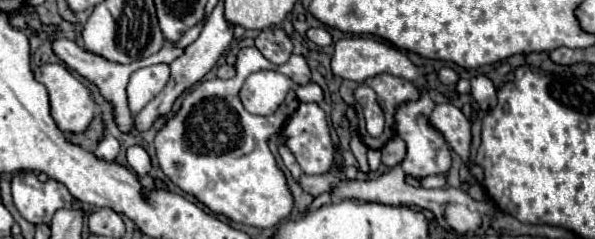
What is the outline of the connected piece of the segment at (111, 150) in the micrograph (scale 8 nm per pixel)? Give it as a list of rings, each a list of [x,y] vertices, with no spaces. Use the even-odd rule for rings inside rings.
[[[107,133],[107,135],[99,141],[99,145],[97,145],[97,149],[95,149],[95,155],[101,157],[101,159],[107,159],[107,161],[113,161],[113,159],[117,157],[117,153],[119,153],[119,141],[117,141],[113,135]]]

